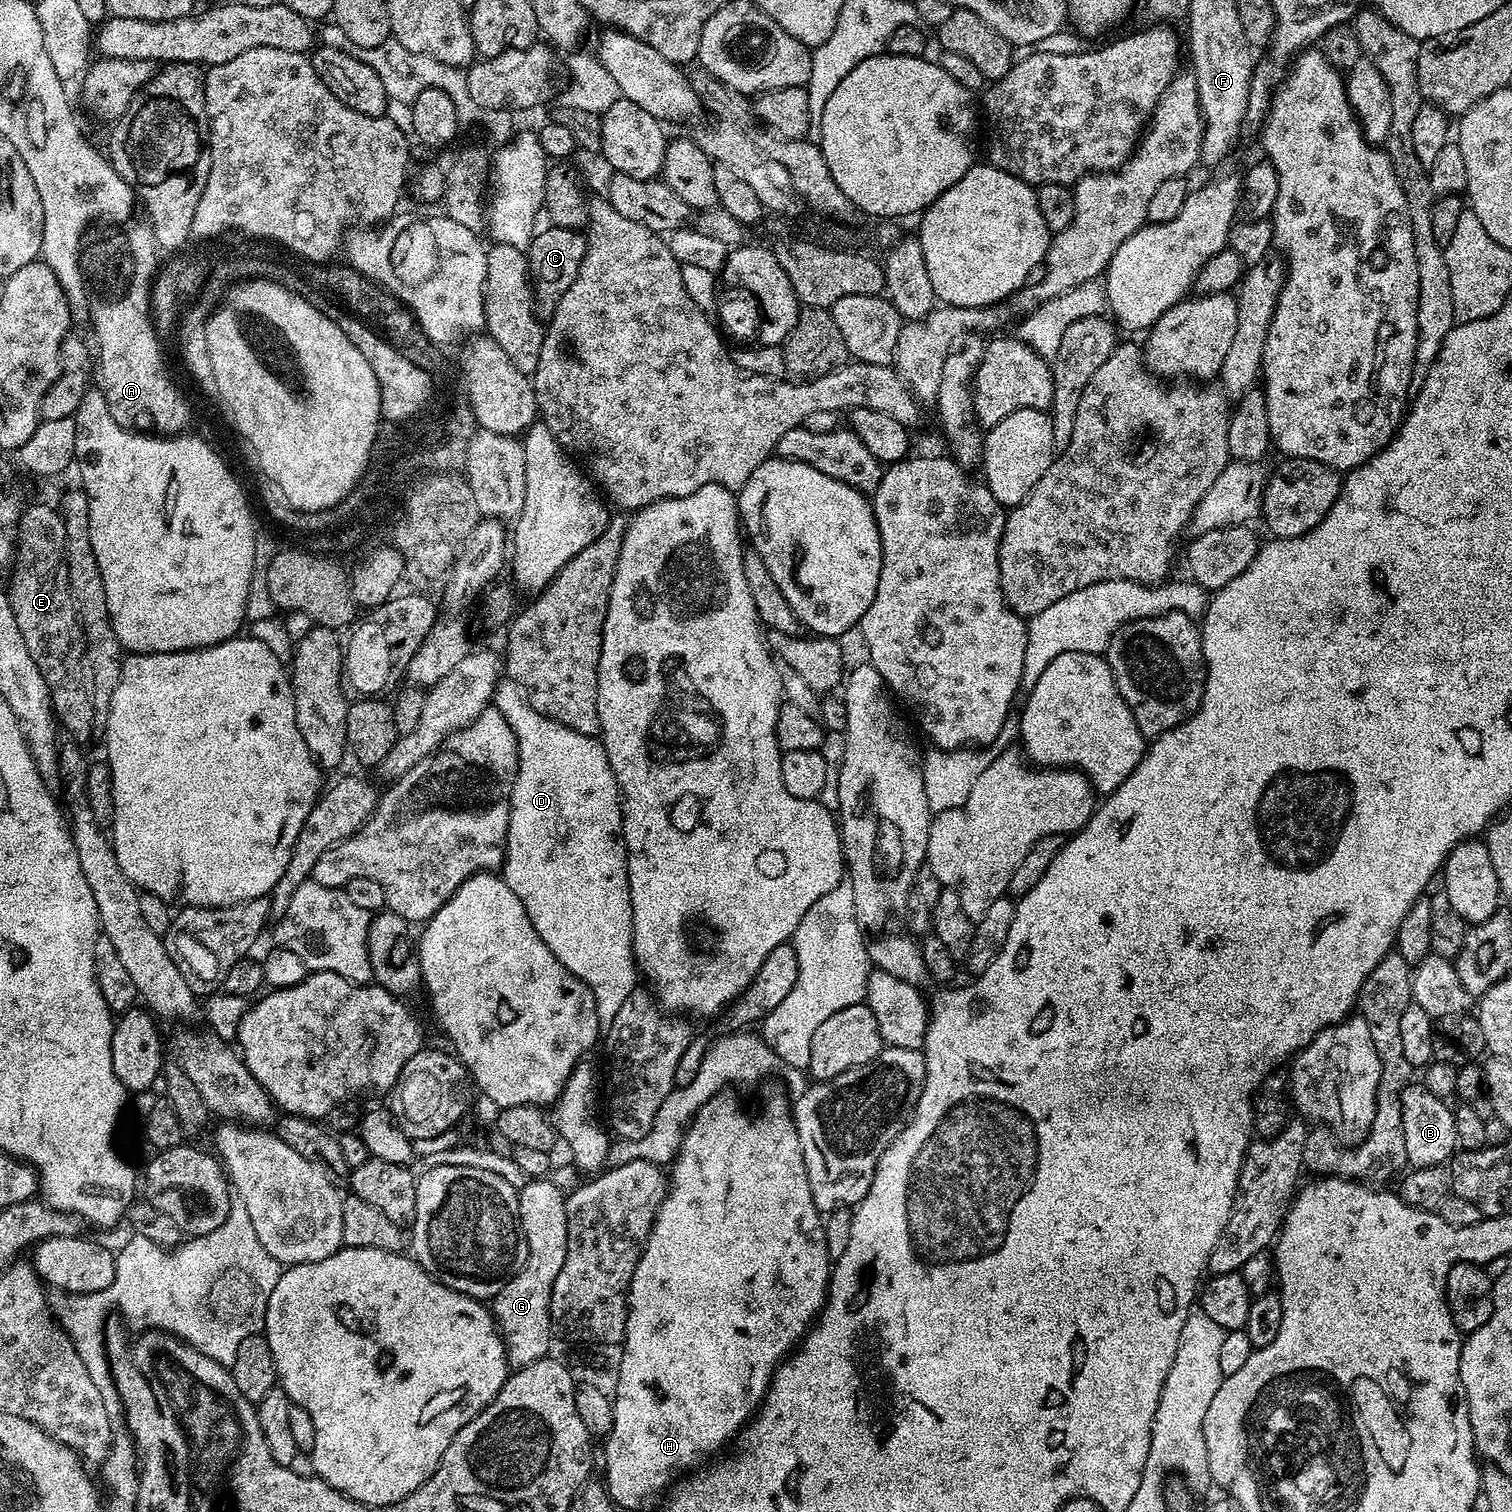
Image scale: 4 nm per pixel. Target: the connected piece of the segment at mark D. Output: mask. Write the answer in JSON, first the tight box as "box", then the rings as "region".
{"box":[494,678,638,1026],"region":[[[501,678],[496,682],[496,694],[494,697],[494,706],[506,718],[506,722],[510,722],[510,726],[516,735],[516,745],[518,746],[518,766],[516,767],[516,780],[512,784],[512,797],[510,798],[510,818],[508,819],[508,839],[504,841],[504,862],[502,865],[502,878],[510,886],[510,890],[514,890],[514,894],[518,894],[518,902],[522,902],[522,906],[526,906],[526,914],[530,918],[530,922],[534,926],[534,930],[538,930],[538,938],[542,938],[542,942],[546,942],[546,946],[550,946],[550,950],[554,954],[554,958],[558,958],[562,962],[562,966],[566,966],[566,970],[570,970],[570,974],[574,974],[584,985],[589,988],[594,994],[594,1006],[598,1010],[598,1018],[601,1025],[607,1026],[610,1022],[614,1022],[614,1014],[618,1014],[618,1010],[622,1007],[622,1002],[626,1002],[632,997],[632,993],[637,991],[638,984],[638,969],[636,959],[632,956],[632,907],[630,906],[630,882],[628,881],[628,849],[624,847],[624,810],[622,807],[622,797],[620,795],[620,787],[614,778],[614,770],[610,770],[610,762],[606,758],[606,750],[603,743],[597,737],[587,736],[586,734],[578,734],[578,730],[570,730],[566,726],[562,726],[558,722],[554,722],[550,718],[546,718],[542,714],[538,714],[538,710],[534,710],[525,700],[524,693],[513,680]]]}

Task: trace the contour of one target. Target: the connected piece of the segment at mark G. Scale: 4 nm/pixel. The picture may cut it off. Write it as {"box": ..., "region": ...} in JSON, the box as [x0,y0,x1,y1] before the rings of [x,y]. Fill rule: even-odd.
{"box":[490,1178,568,1368],"region":[[[532,1178],[518,1192],[520,1201],[520,1230],[522,1244],[526,1251],[522,1256],[519,1272],[490,1301],[490,1311],[496,1317],[496,1326],[500,1337],[504,1339],[504,1350],[508,1353],[509,1365],[524,1368],[530,1362],[538,1362],[549,1355],[548,1347],[554,1337],[554,1325],[550,1314],[550,1294],[554,1294],[554,1281],[562,1271],[562,1262],[566,1262],[568,1245],[568,1219],[566,1218],[566,1192],[554,1184],[551,1178]]]}

